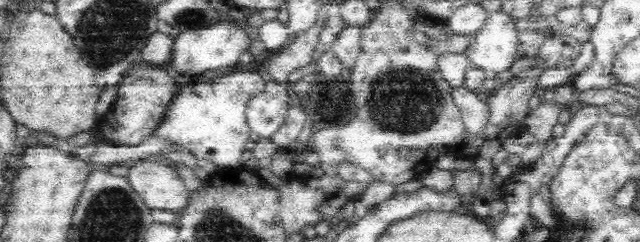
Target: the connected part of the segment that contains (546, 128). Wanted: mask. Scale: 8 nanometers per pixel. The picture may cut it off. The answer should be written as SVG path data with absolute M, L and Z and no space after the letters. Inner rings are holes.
M542 100L541 105L532 110L527 116L526 127L537 140L548 142L555 137L554 129L559 125L557 118L561 113L561 107L554 101Z

